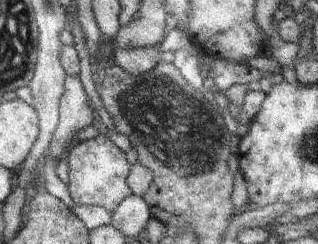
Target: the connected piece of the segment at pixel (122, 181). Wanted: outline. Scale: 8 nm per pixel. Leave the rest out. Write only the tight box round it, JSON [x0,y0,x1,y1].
[67,134,132,212]

